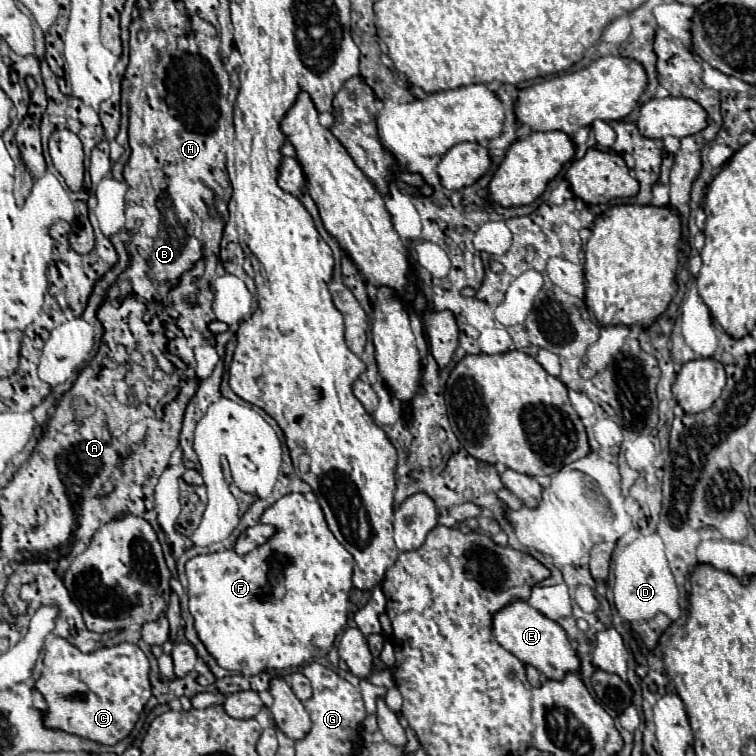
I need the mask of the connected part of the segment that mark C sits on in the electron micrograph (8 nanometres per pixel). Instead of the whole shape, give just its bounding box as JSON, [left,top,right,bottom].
[36,637,152,745]

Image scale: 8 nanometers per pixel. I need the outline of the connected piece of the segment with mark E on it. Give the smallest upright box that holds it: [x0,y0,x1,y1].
[494,599,580,677]

